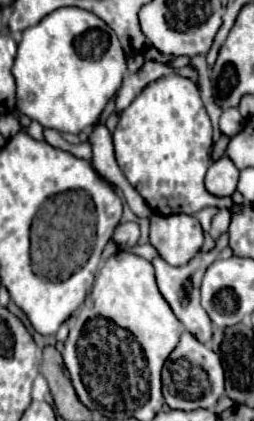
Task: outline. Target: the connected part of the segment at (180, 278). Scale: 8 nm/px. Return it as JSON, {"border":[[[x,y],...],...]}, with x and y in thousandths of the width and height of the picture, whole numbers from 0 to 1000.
{"border":[[[780,599],[740,627],[724,632],[669,632],[661,622],[646,622],[630,608],[614,608],[598,618],[598,632],[614,641],[614,665],[630,675],[630,698],[646,703],[646,713],[669,722],[677,741],[693,746],[693,755],[717,765],[717,774],[764,793],[795,817],[835,808],[835,765],[819,760],[819,746],[803,741],[803,732],[787,727],[787,675],[795,675],[795,656],[811,646],[811,637],[850,618],[850,599]]]}

